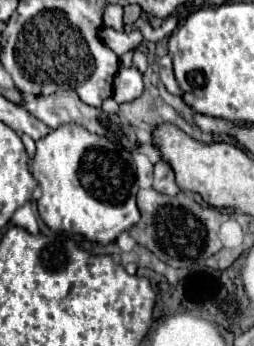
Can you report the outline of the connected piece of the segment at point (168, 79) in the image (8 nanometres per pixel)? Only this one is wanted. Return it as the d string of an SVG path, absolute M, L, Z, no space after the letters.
M163 56L161 60L157 60L157 66L159 66L159 76L161 76L161 82L165 84L165 88L175 94L175 96L183 96L181 92L181 86L177 84L177 78L175 78L175 72L173 72L173 60L171 56Z

